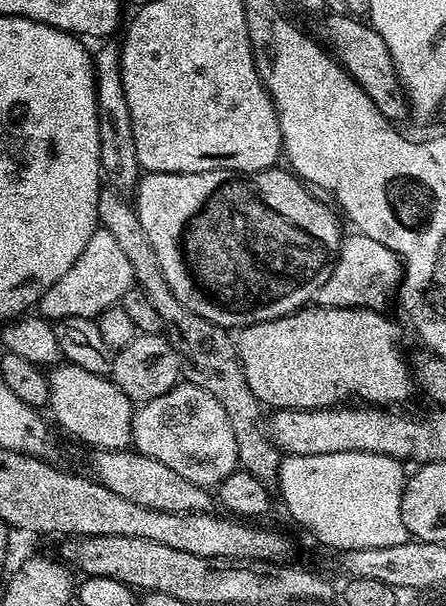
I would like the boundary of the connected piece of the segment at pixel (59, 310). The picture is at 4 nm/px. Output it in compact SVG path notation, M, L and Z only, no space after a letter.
M98 227L87 239L83 255L67 267L66 273L41 296L40 316L50 323L56 323L72 317L91 317L96 319L107 307L116 305L124 299L127 291L134 288L135 282L131 271L131 262L119 247L111 231Z

